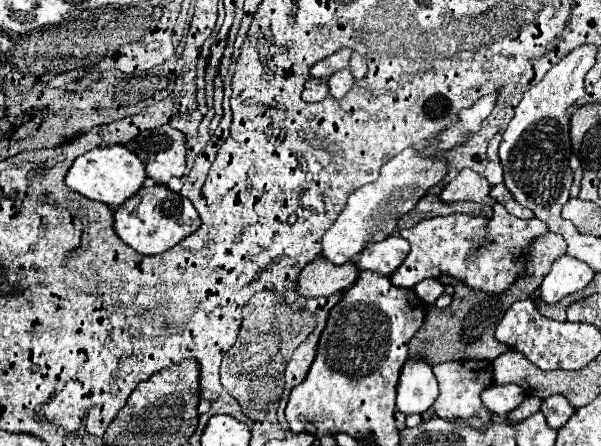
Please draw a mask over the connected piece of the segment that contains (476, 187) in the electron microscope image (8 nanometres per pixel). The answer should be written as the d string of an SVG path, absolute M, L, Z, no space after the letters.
M465 168L451 182L447 182L443 186L439 198L443 202L471 200L471 202L479 202L479 204L493 206L495 200L489 196L489 190L491 190L491 186L489 186L489 182L481 174Z

